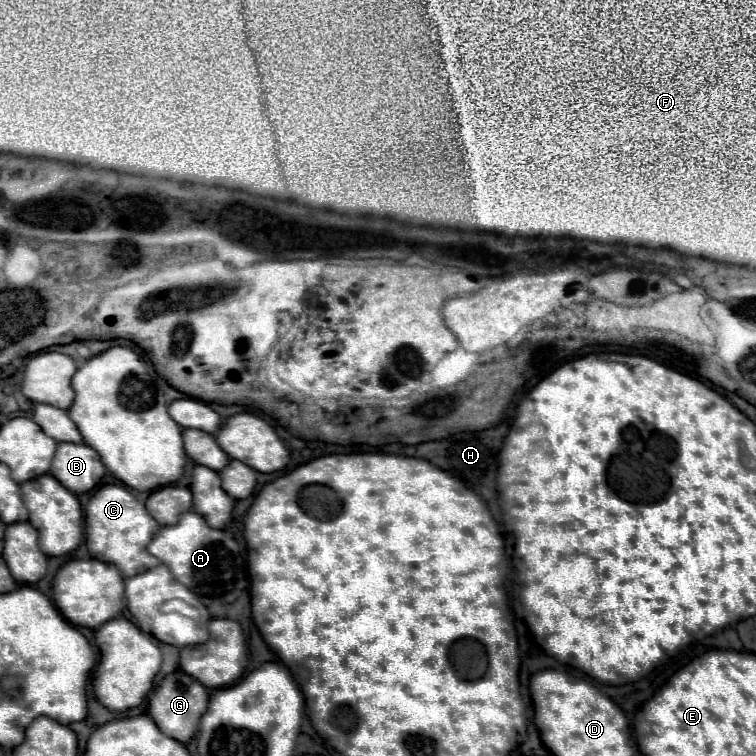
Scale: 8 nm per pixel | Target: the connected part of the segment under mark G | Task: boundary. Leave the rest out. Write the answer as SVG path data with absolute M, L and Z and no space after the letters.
M176 670L176 672L168 674L162 680L162 684L154 690L150 704L148 704L148 714L154 718L154 722L158 724L158 728L164 734L170 734L170 738L174 738L182 744L188 744L190 738L196 734L198 722L200 722L202 714L206 712L206 706L208 706L206 688L198 680L190 678L186 672Z

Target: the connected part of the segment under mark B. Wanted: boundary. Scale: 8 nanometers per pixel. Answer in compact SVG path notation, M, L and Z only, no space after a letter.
M58 444L50 474L62 482L70 492L84 494L90 492L104 476L106 468L102 466L94 448L86 444Z

